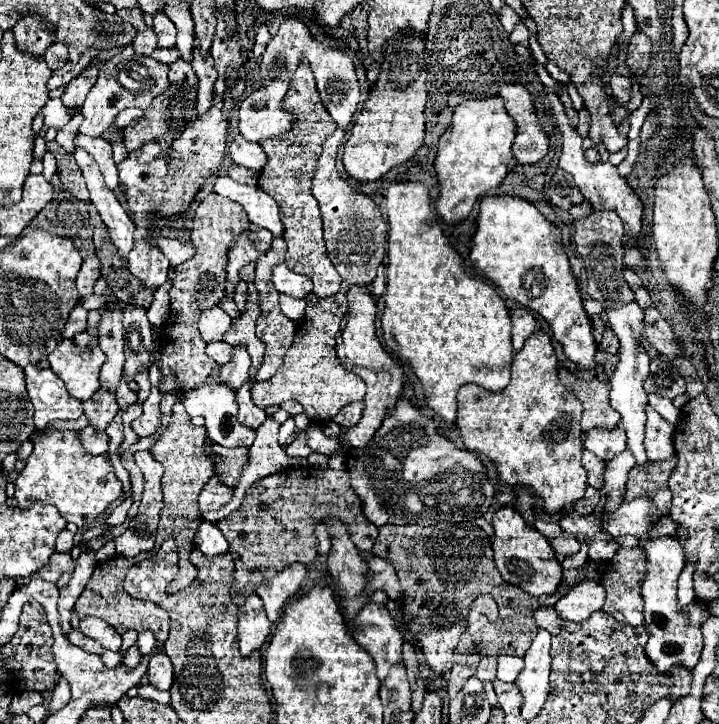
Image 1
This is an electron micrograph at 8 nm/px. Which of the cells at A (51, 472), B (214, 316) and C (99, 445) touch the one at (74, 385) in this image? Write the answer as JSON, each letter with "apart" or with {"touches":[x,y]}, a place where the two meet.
{"A":"apart","B":"apart","C":"apart"}

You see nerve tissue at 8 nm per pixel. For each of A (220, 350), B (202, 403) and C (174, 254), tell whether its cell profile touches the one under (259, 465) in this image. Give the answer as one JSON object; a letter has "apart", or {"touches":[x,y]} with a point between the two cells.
{"A":"apart","B":{"touches":[254,439]},"C":"apart"}

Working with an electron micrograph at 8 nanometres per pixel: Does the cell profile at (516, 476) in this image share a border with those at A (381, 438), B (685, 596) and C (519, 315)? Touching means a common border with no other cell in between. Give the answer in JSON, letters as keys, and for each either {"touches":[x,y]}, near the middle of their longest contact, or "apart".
{"A":{"touches":[469,450]},"B":"apart","C":{"touches":[524,342]}}

